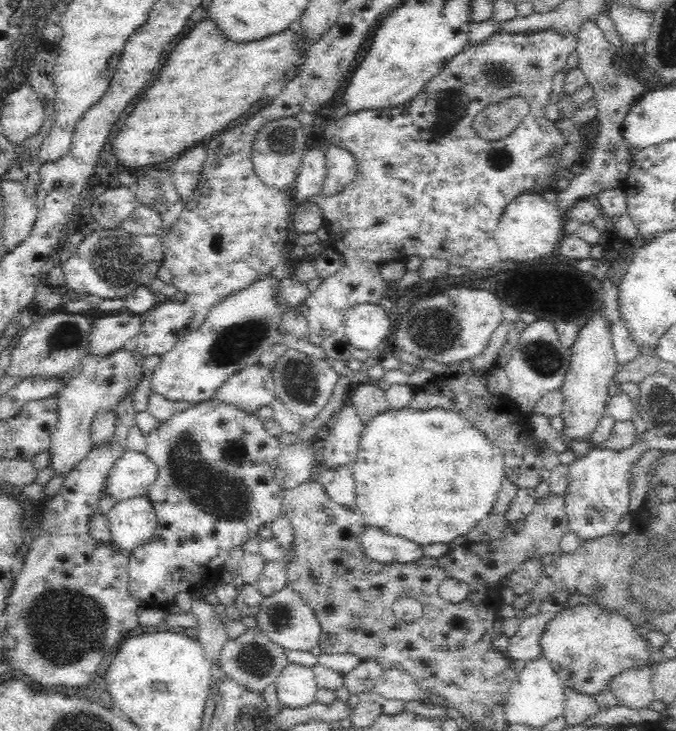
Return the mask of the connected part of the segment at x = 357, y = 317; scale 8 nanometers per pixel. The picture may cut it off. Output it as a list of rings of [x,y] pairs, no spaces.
[[[357,302],[346,309],[343,327],[352,347],[367,350],[371,354],[390,338],[389,311],[380,303]]]

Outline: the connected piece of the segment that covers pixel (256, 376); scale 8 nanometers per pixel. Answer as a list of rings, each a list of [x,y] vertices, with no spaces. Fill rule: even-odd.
[[[259,364],[238,372],[214,394],[220,401],[238,403],[246,411],[269,405],[274,396],[276,389],[271,370]]]

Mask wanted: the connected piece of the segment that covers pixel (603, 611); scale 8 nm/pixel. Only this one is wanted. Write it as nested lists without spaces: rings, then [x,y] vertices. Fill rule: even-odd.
[[[594,602],[567,608],[548,622],[542,634],[542,653],[550,659],[564,688],[595,696],[610,687],[623,673],[654,669],[654,650],[647,633],[624,610]]]

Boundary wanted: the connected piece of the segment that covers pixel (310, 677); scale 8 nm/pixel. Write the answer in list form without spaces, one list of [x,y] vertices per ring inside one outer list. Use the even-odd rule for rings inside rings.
[[[289,662],[276,677],[277,698],[284,706],[303,707],[315,701],[317,679],[312,667]]]

